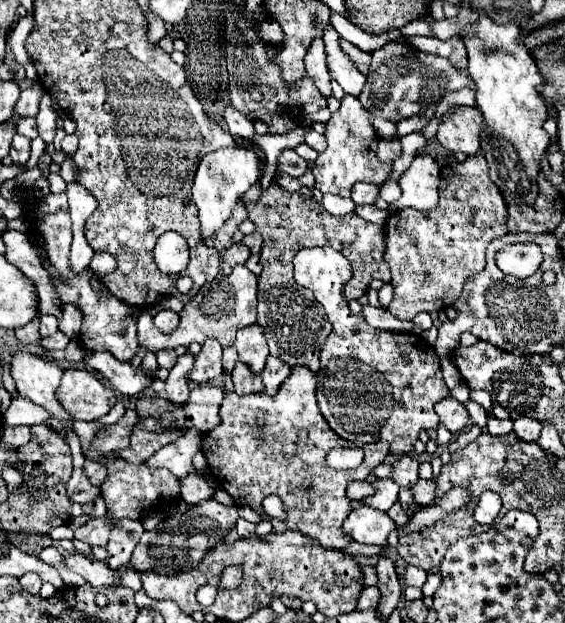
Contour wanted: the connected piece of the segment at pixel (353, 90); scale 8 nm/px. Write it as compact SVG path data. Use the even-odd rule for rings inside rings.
M327 27L325 29L323 41L325 41L327 65L329 65L331 77L343 87L343 91L347 95L357 97L363 91L365 75L361 75L357 71L357 67L353 65L353 61L343 53L343 49L339 47L339 33L333 27Z

